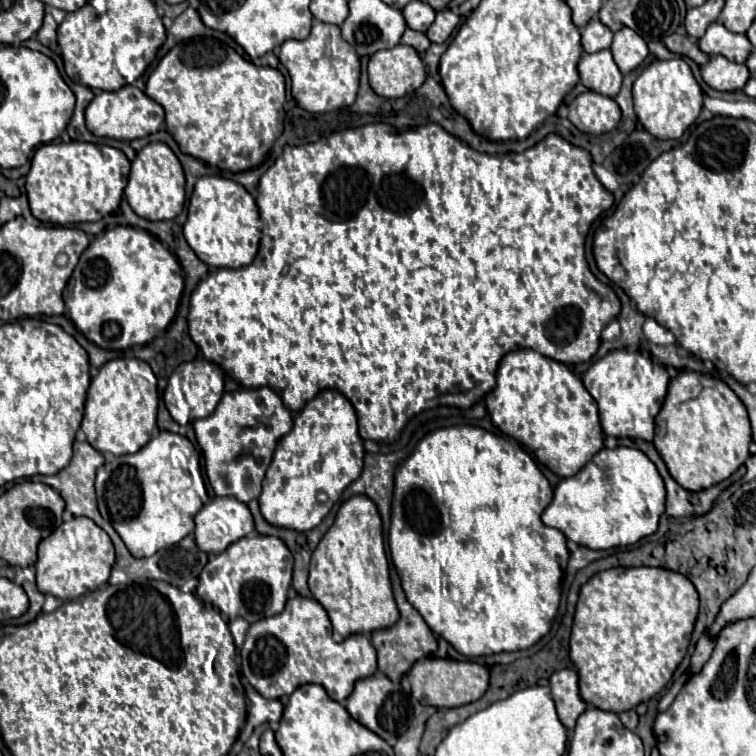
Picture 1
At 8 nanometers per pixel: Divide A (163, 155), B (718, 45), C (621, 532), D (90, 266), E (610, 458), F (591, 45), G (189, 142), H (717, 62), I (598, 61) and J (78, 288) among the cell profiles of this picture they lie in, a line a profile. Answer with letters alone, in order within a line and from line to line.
A
B
C E
D J
F
G
H
I

